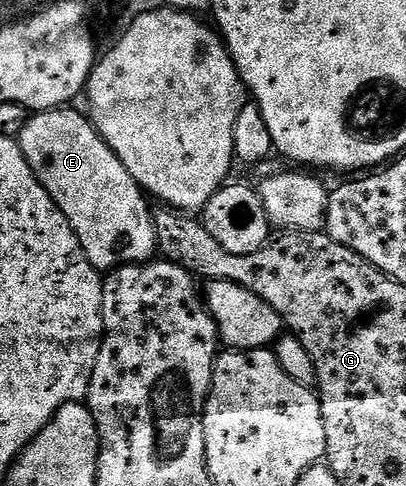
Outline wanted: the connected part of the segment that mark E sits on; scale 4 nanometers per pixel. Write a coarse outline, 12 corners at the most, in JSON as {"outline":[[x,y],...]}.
{"outline":[[86,114],[17,136],[100,273],[156,258],[148,196]]}

